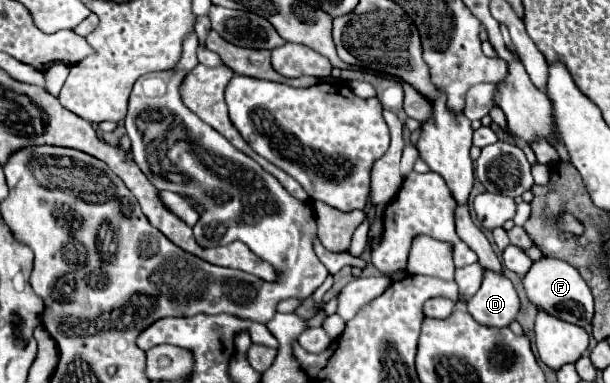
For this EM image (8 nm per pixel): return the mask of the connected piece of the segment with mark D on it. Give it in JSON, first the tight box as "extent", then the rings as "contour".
{"extent":[467,269,519,327],"contour":[[[485,269],[483,283],[467,301],[467,309],[487,327],[507,327],[519,313],[519,297],[507,277]]]}

